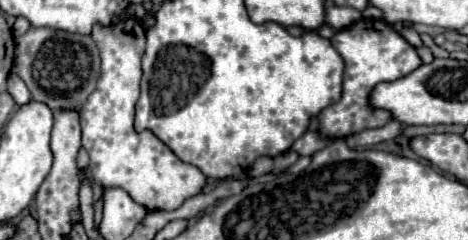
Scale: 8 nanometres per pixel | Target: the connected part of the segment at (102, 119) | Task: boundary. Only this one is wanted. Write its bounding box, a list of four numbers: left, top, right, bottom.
[81,19,205,211]

